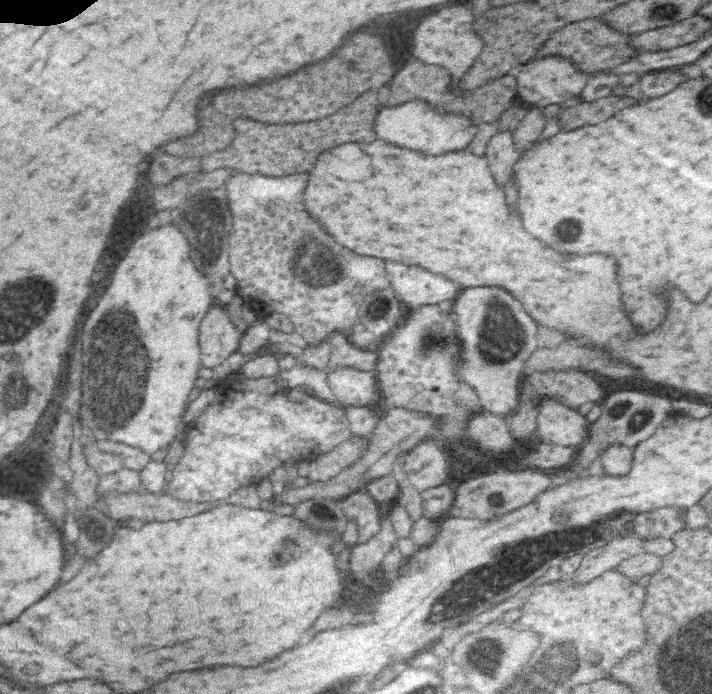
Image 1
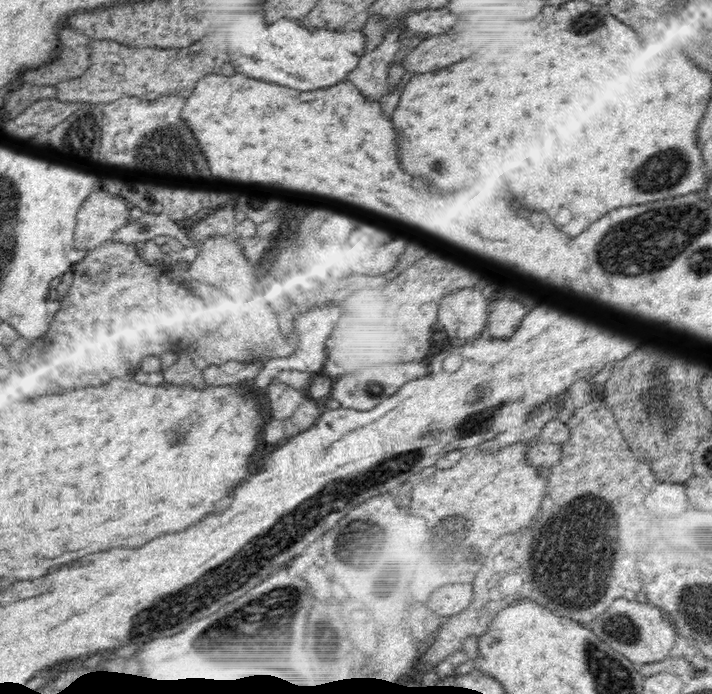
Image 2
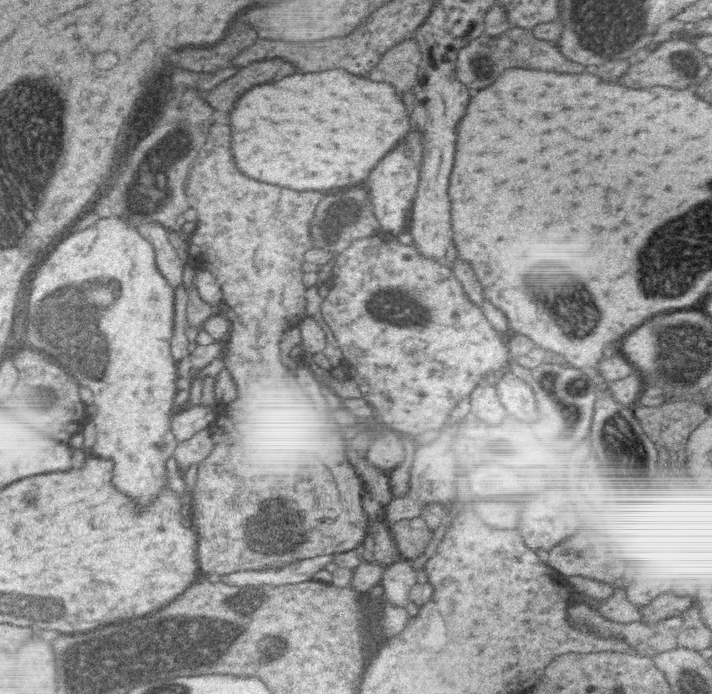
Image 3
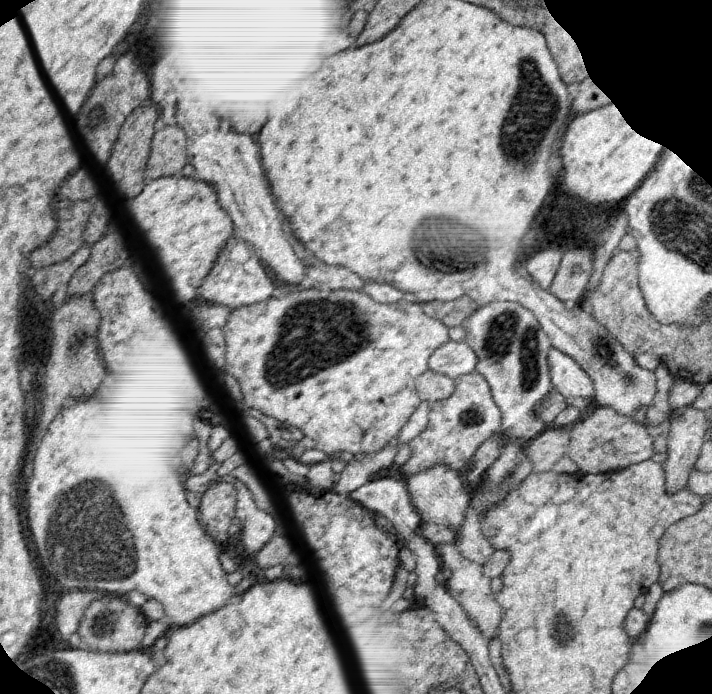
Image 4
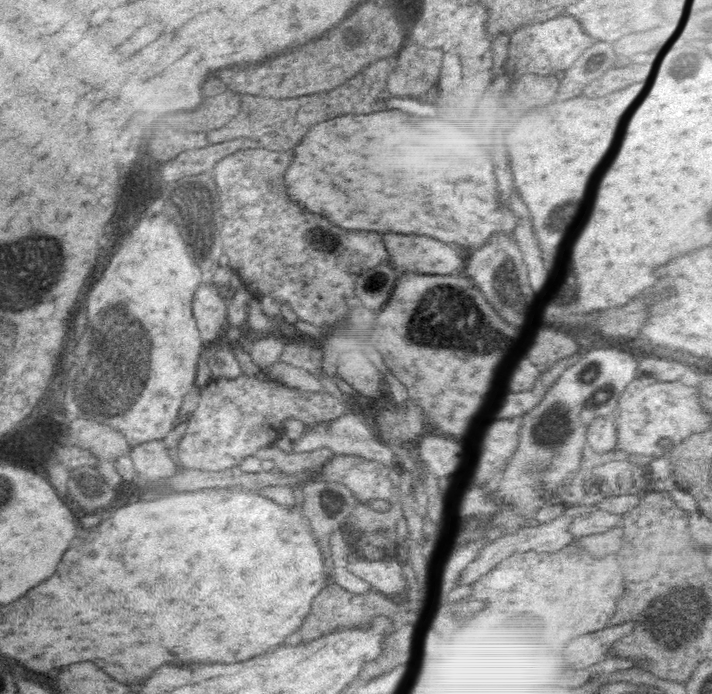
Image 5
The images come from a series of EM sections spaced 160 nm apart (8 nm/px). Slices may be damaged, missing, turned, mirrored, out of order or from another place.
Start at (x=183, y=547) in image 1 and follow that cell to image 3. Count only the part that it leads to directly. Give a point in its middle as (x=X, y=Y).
(x=66, y=551)

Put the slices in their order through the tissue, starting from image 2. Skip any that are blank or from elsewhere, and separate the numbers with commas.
2, 1, 5, 4, 3

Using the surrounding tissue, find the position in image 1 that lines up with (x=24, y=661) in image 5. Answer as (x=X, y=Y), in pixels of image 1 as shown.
(x=23, y=685)

